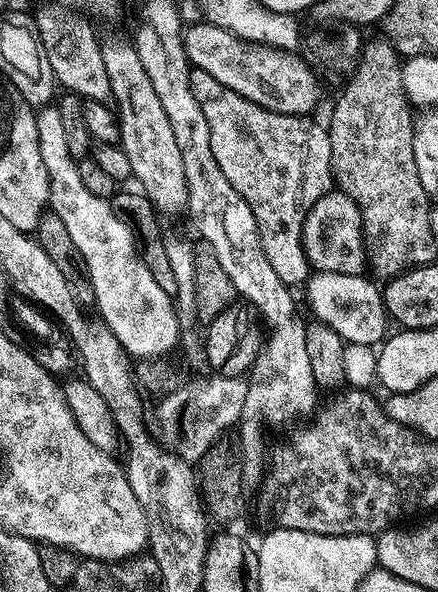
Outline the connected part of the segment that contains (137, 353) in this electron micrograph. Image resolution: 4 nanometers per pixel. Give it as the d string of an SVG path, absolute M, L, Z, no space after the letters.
M47 105L37 112L36 137L40 137L40 157L44 161L44 169L48 169L49 210L54 211L55 215L64 221L73 244L80 249L84 264L87 265L92 289L95 290L93 306L96 308L97 314L112 329L112 333L120 341L126 354L135 360L169 356L171 354L169 351L172 349L174 351L179 346L175 300L168 293L164 293L164 289L160 289L160 285L156 285L148 265L144 265L144 261L138 255L136 245L132 241L132 233L128 233L128 229L119 221L116 213L112 213L110 200L96 197L94 194L88 193L88 189L84 189L84 181L80 181L78 161L68 153L63 118L57 106Z

